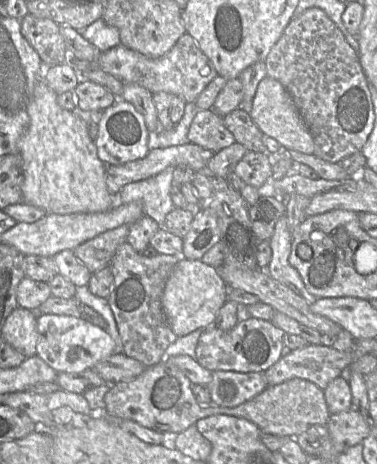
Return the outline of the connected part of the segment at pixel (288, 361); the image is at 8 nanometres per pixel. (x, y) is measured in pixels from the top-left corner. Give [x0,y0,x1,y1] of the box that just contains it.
[264,344,356,390]

